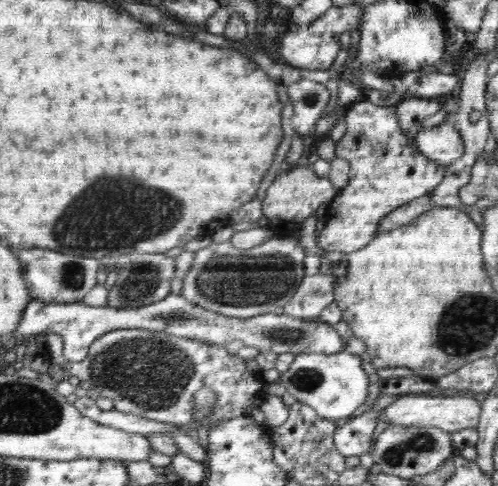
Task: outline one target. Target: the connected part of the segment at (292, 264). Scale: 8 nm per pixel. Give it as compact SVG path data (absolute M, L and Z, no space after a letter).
M274 235L254 248L240 250L231 241L214 243L194 253L192 265L183 278L180 297L192 302L192 305L234 319L250 319L254 316L276 313L296 295L304 276L304 249L297 245L295 237Z

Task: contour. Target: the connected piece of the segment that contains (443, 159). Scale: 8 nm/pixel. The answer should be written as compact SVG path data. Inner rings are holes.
M448 121L421 127L414 137L414 144L420 154L444 166L458 160L464 150L460 132Z

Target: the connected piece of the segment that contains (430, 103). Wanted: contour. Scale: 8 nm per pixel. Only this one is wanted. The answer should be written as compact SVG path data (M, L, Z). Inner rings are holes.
M403 97L396 101L396 116L402 131L413 129L420 120L436 114L440 110L440 102L420 97Z

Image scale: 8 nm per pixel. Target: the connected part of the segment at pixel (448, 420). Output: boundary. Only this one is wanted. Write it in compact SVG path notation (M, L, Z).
M405 393L398 395L394 402L381 410L379 421L393 426L438 427L444 432L454 434L458 430L475 428L479 423L481 406L482 404L470 395L430 396L428 393Z

